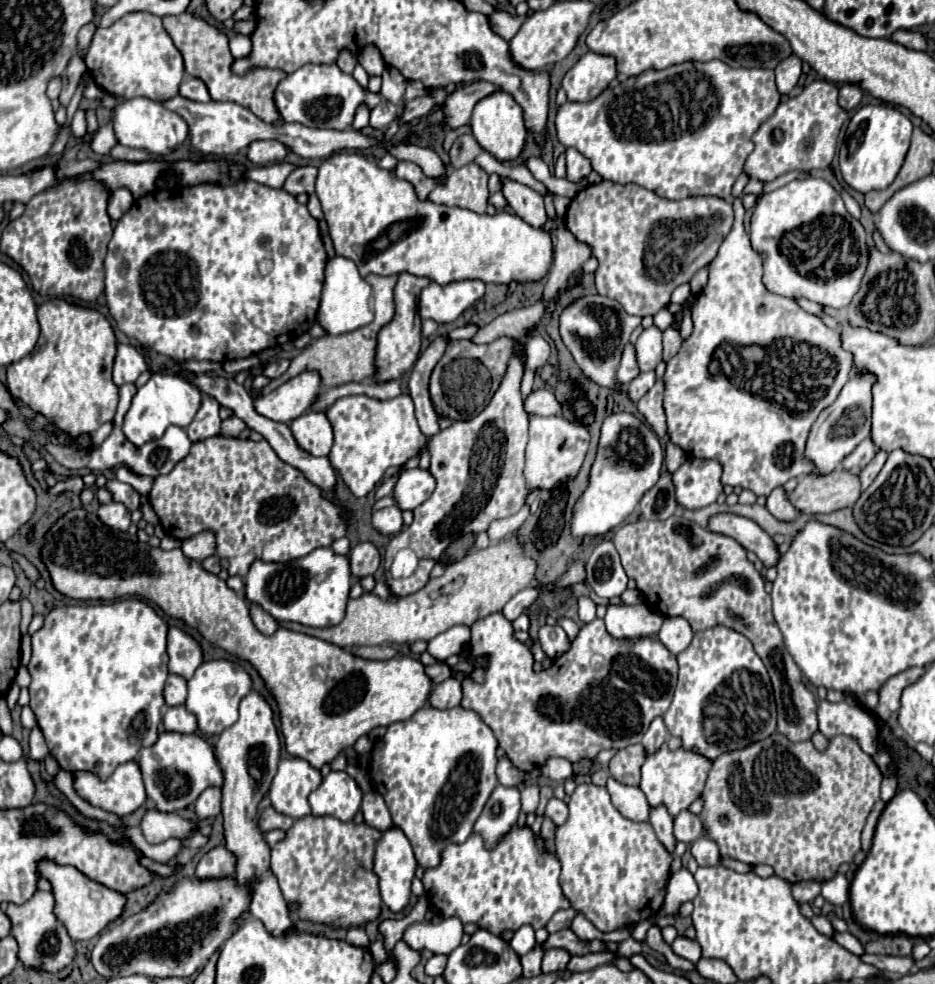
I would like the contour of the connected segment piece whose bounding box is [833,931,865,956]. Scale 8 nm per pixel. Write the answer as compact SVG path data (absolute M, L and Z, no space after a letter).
M835 931L833 939L856 956L861 956L865 953L861 942L849 932L840 933Z

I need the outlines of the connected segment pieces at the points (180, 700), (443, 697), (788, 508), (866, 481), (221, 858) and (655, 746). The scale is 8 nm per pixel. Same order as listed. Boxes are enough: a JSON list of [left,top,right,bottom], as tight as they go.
[[164,674,188,706],[430,678,462,708],[766,488,798,522],[858,450,888,490],[196,846,236,878],[642,718,668,754]]

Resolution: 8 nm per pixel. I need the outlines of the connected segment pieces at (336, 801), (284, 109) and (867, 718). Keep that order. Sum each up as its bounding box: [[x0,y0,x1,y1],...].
[[308,772,362,822],[274,64,382,130],[818,700,879,756]]

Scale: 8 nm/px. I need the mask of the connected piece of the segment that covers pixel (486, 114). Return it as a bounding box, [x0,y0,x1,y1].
[470,90,526,160]

